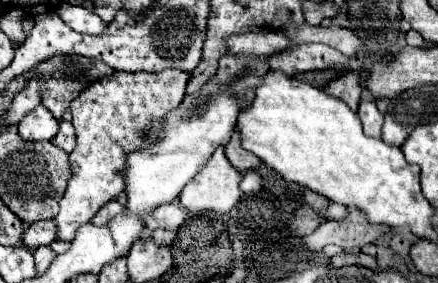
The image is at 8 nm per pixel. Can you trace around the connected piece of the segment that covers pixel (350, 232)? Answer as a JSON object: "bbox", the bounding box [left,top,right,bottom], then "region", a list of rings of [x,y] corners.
{"bbox":[304,208,390,250],"region":[[[354,208],[354,214],[348,212],[348,216],[342,220],[328,220],[320,224],[320,228],[314,234],[304,236],[304,246],[308,250],[322,250],[328,244],[336,244],[342,246],[344,250],[352,250],[352,248],[362,248],[364,244],[374,242],[388,232],[390,228],[384,224],[378,226],[370,222],[368,228],[368,218],[364,216],[364,212]]]}

